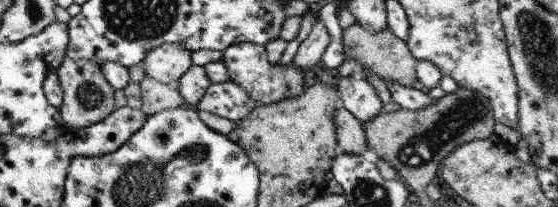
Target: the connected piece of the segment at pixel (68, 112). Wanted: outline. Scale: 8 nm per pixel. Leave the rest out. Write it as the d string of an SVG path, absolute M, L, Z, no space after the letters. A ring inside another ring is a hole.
M66 56L55 74L64 92L64 102L59 112L69 133L75 134L80 129L87 129L88 126L96 125L114 113L114 87L107 82L102 66L98 63L75 60Z

